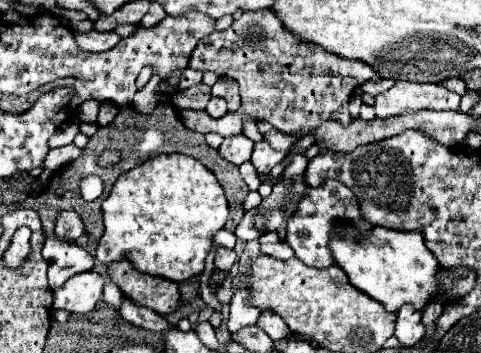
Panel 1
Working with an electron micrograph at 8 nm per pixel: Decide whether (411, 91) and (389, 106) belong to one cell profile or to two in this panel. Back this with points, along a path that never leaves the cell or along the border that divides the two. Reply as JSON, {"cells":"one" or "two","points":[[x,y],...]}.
{"cells":"one","points":[[400,103]]}

